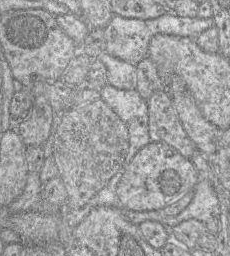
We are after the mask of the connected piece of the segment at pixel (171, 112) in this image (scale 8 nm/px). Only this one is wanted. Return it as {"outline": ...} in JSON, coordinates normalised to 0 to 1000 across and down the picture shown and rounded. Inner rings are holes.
{"outline":[[[726,352],[670,359],[639,387],[639,418],[652,551],[717,555],[830,625],[852,578],[800,512]]]}

